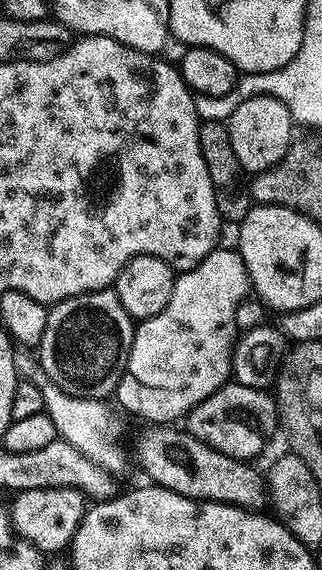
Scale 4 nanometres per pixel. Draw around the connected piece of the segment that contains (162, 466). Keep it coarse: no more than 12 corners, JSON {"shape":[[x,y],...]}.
{"shape":[[148,425],[136,459],[157,487],[263,508],[266,479],[176,425]]}

